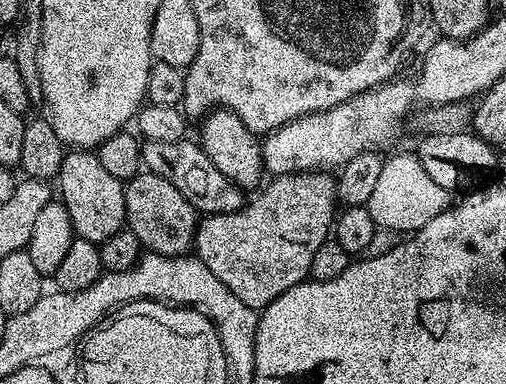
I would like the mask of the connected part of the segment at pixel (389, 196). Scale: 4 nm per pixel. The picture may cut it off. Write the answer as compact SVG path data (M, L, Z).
M397 153L386 160L379 179L376 180L375 191L372 192L367 208L371 219L382 230L394 229L397 235L412 235L418 229L431 223L435 215L449 208L451 204L450 190L439 187L427 171L423 171L423 163L412 153Z

